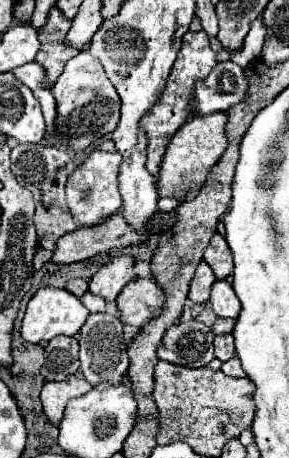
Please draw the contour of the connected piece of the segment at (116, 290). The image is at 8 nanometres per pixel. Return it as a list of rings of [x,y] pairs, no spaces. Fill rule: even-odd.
[[[128,254],[112,258],[92,276],[88,284],[90,292],[104,298],[106,302],[114,302],[116,296],[122,292],[122,288],[136,278],[134,264],[136,264],[136,258]]]

